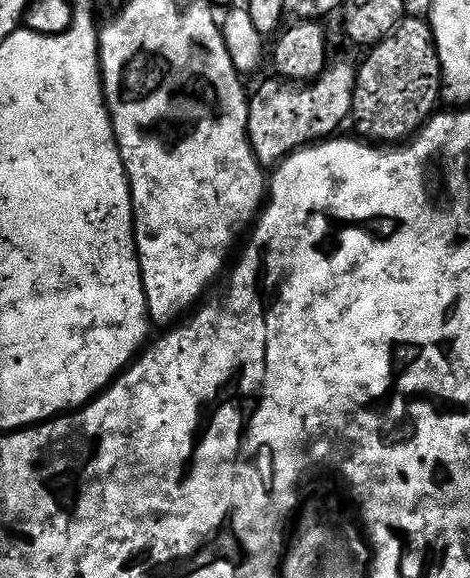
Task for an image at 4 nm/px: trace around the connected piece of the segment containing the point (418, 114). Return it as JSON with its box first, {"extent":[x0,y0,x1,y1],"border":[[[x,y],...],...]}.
{"extent":[352,18,442,145],"border":[[[403,18],[383,43],[369,52],[357,68],[352,127],[374,145],[402,145],[414,138],[439,110],[442,70],[434,34],[425,18]]]}

